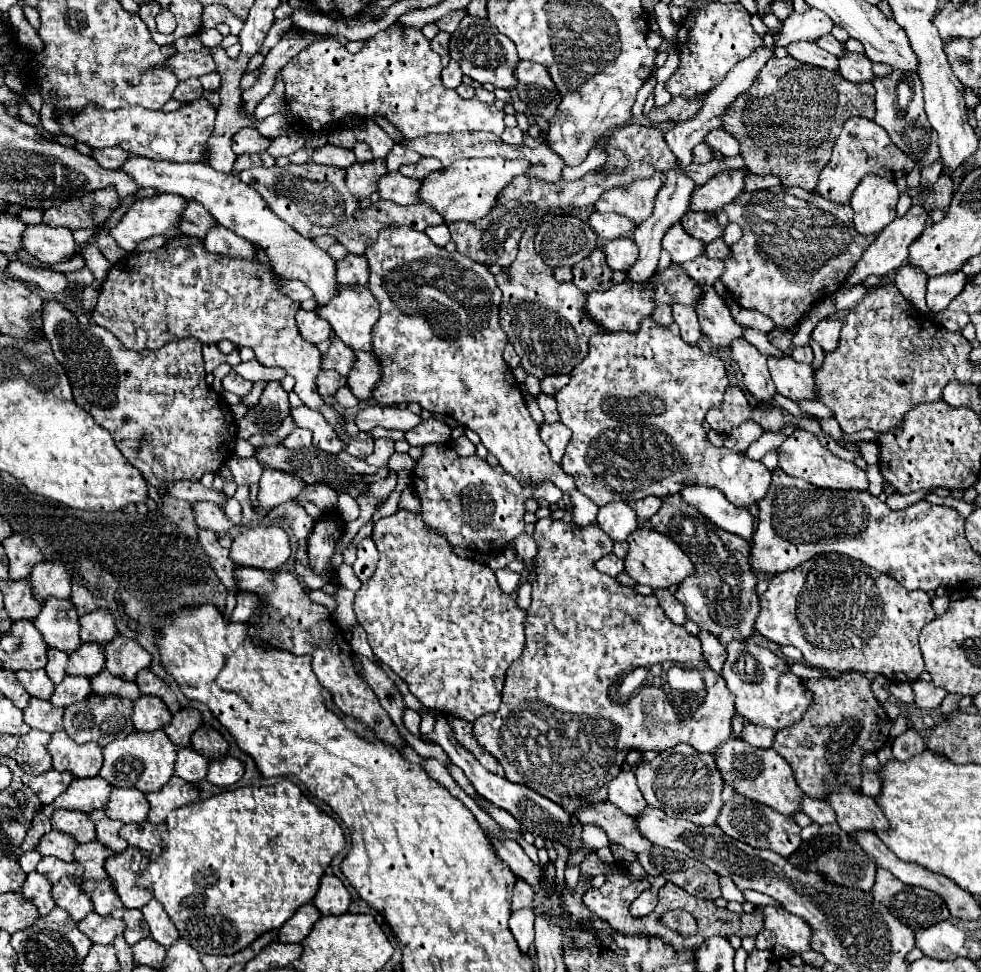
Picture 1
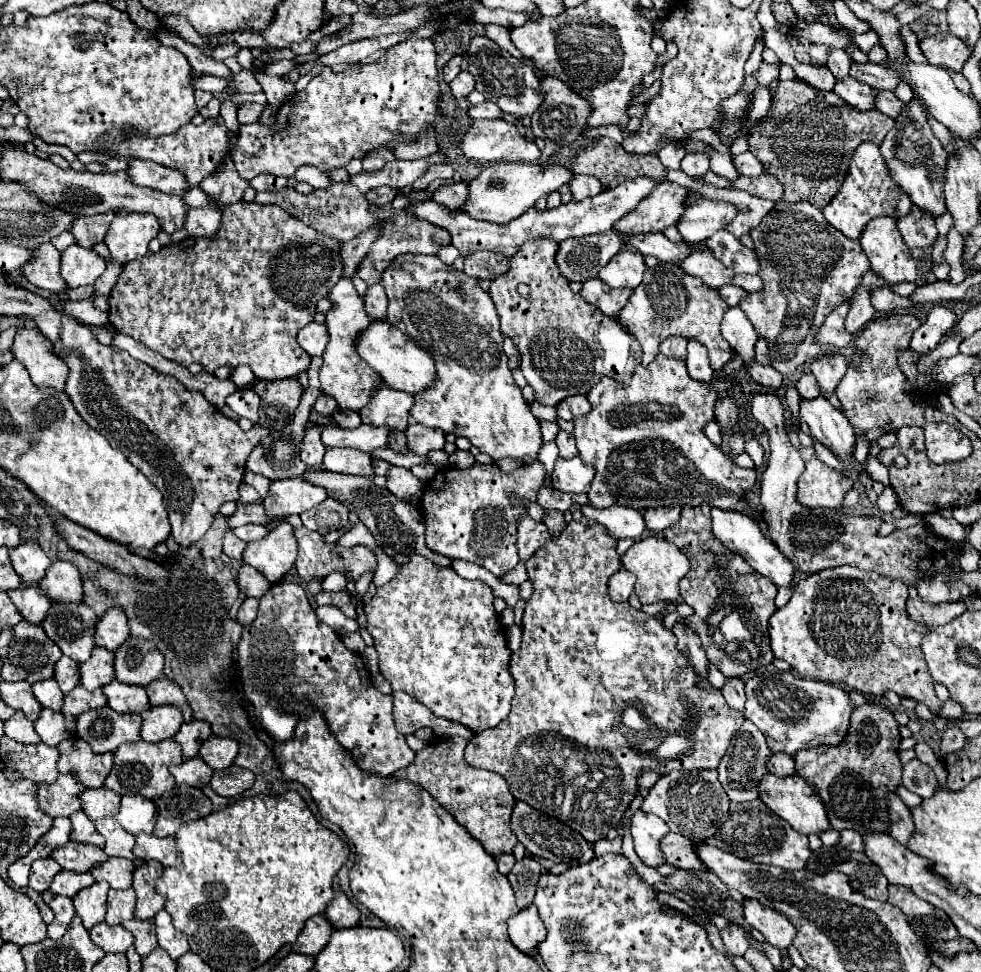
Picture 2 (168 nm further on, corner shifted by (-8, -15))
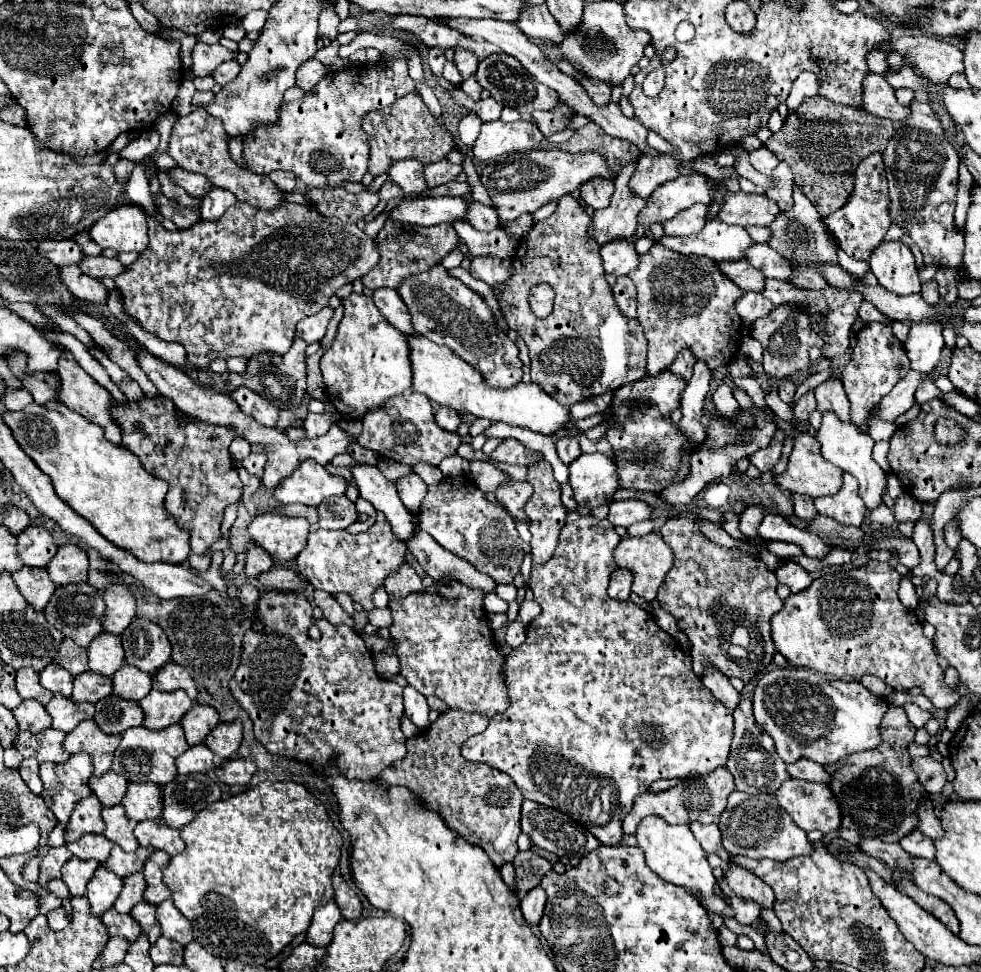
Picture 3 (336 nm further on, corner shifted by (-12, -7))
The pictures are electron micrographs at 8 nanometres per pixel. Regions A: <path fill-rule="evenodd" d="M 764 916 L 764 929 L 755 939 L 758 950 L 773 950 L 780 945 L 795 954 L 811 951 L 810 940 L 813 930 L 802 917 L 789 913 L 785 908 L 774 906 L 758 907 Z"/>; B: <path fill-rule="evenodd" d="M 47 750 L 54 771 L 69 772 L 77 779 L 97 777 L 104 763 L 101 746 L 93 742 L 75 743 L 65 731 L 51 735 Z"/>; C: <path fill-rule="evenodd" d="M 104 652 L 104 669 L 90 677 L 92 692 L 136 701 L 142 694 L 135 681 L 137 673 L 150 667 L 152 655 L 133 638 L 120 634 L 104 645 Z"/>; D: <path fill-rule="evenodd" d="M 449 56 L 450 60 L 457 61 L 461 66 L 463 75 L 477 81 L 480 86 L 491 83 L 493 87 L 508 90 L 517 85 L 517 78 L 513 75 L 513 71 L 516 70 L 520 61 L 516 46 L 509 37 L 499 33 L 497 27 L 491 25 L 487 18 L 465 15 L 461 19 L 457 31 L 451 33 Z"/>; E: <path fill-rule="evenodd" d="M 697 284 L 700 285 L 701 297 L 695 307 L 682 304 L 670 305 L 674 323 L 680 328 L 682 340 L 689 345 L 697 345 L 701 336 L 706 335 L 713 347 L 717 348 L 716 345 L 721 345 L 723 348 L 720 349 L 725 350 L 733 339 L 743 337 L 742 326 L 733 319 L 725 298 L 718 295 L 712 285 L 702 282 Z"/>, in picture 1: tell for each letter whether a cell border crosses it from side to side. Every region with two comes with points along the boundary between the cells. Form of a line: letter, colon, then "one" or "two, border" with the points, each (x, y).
A: one
B: one
C: two, border (104, 668), (115, 676), (134, 681)
D: one
E: two, border (695, 307), (694, 311), (702, 334)

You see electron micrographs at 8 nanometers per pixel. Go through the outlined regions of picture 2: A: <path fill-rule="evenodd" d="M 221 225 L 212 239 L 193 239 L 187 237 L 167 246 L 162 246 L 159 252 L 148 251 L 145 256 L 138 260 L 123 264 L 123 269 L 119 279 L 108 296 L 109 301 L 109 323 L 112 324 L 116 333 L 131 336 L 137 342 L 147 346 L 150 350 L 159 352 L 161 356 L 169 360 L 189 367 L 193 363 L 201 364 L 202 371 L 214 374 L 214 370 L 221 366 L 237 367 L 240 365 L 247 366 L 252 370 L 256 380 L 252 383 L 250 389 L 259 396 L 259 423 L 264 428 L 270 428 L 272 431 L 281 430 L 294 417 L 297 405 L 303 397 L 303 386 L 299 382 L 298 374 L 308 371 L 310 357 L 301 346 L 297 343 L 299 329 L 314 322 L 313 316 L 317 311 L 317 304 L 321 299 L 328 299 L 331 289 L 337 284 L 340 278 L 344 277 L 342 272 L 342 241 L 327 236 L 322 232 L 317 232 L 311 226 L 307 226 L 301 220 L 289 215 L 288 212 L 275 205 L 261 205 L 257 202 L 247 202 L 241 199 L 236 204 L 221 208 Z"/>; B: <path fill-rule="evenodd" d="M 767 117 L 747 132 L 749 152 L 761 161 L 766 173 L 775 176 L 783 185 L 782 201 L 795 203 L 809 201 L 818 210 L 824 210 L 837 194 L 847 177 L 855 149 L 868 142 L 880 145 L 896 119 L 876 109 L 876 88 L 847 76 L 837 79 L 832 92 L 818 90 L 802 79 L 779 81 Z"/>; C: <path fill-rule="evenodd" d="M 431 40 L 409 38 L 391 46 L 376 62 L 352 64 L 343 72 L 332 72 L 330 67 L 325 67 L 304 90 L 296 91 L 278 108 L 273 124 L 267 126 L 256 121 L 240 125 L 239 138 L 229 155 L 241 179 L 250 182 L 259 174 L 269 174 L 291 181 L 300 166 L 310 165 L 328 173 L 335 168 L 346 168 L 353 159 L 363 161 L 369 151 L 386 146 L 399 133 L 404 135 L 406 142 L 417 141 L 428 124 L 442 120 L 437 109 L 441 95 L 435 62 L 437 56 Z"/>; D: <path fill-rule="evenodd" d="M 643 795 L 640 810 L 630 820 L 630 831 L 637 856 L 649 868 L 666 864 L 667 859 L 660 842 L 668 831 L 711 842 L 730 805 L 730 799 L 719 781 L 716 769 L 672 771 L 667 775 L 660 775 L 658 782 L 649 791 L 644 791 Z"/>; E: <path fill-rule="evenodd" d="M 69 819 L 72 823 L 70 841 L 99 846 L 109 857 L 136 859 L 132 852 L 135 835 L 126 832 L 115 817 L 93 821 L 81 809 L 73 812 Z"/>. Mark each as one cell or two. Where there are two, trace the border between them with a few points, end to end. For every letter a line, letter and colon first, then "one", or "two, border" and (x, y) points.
A: two, border (297, 376), (278, 379), (256, 379)
B: two, border (832, 92), (834, 91), (846, 103), (860, 111), (876, 109)
C: one
D: two, border (639, 810), (653, 813), (669, 830)
E: two, border (94, 821), (96, 831), (104, 840), (102, 849)

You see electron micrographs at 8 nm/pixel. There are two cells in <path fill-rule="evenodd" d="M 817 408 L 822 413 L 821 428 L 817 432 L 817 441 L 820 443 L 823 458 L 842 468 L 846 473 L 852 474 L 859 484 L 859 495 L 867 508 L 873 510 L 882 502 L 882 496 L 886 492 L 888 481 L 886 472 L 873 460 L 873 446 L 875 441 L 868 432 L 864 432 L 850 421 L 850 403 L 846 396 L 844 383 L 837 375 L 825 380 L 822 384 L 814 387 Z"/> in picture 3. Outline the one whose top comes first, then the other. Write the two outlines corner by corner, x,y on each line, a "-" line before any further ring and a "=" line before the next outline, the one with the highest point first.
837,375
814,387
817,408
821,413
836,412
840,420
850,421
850,403
846,396
844,383
=
827,411
822,413
821,428
817,432
817,441
820,443
823,458
842,468
846,473
852,474
859,484
859,495
867,508
873,510
882,502
882,496
886,492
888,481
886,472
873,460
873,446
875,441
868,432
864,432
851,421
840,420
836,412

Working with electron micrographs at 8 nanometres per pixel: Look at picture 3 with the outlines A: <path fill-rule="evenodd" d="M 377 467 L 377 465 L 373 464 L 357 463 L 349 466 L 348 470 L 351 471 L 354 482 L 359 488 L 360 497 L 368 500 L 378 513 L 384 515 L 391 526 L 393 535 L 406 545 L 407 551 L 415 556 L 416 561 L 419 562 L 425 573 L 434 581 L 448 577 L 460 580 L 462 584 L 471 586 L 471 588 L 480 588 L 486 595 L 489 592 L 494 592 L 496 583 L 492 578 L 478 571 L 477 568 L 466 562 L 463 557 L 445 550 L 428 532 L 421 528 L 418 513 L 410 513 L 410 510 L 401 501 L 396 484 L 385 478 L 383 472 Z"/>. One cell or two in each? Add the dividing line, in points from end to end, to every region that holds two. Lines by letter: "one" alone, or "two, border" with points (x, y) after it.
A: two, border (412, 513), (413, 532), (404, 543)

